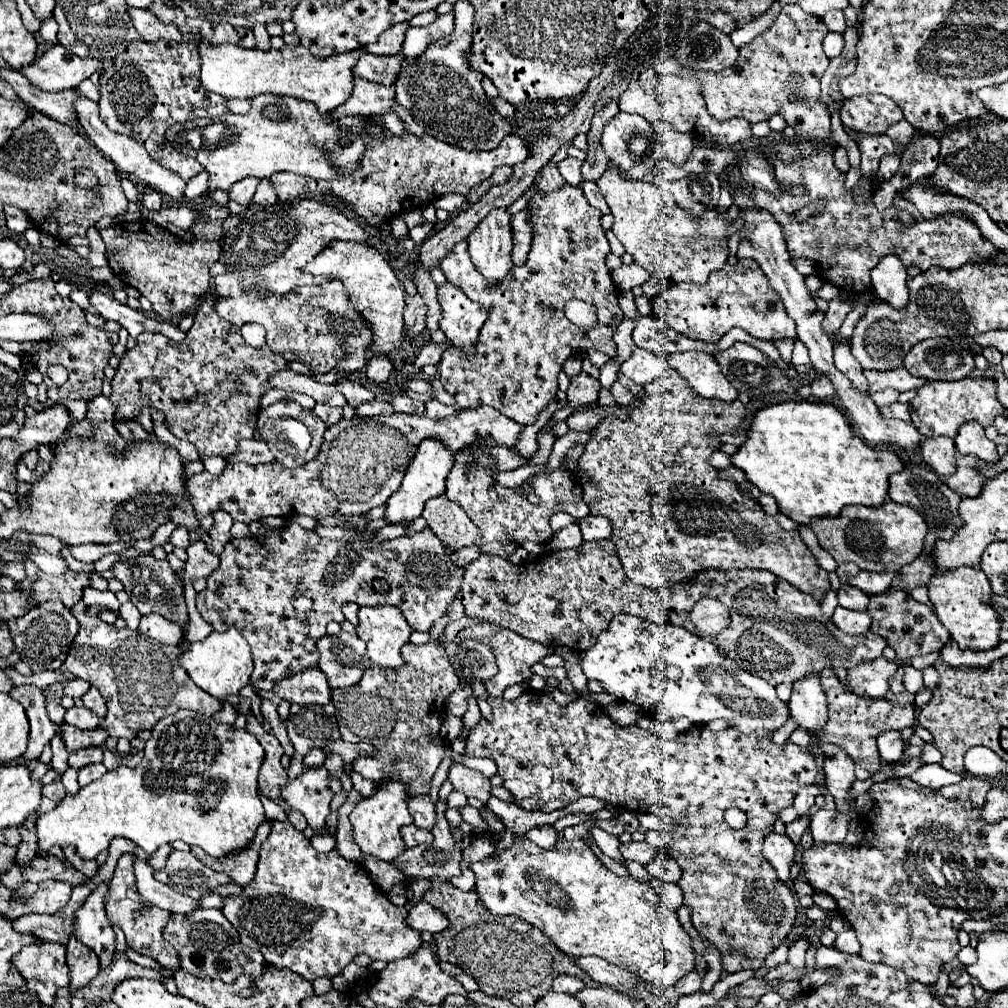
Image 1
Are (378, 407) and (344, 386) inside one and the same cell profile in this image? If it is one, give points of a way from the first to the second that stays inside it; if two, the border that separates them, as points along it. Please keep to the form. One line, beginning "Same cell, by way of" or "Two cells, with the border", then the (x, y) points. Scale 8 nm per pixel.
Two cells, with the border (356, 408), (358, 407), (358, 405), (361, 405), (362, 403), (367, 403), (368, 401), (373, 401), (376, 398)

